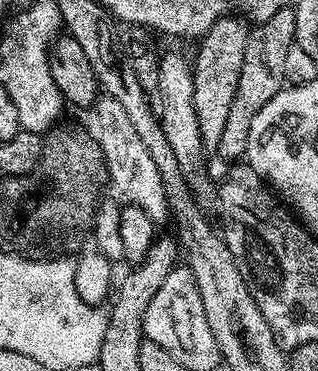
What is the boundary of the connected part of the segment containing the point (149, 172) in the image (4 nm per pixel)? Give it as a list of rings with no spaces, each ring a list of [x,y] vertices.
[[[103,93],[95,100],[94,111],[93,134],[103,154],[103,160],[107,163],[110,186],[115,186],[127,198],[124,200],[130,206],[145,209],[145,213],[149,213],[149,217],[155,224],[163,225],[166,219],[168,222],[169,212],[161,173],[157,173],[157,165],[153,165],[153,157],[149,157],[149,149],[141,145],[141,137],[137,137],[124,107],[118,101],[113,101],[113,97]]]

